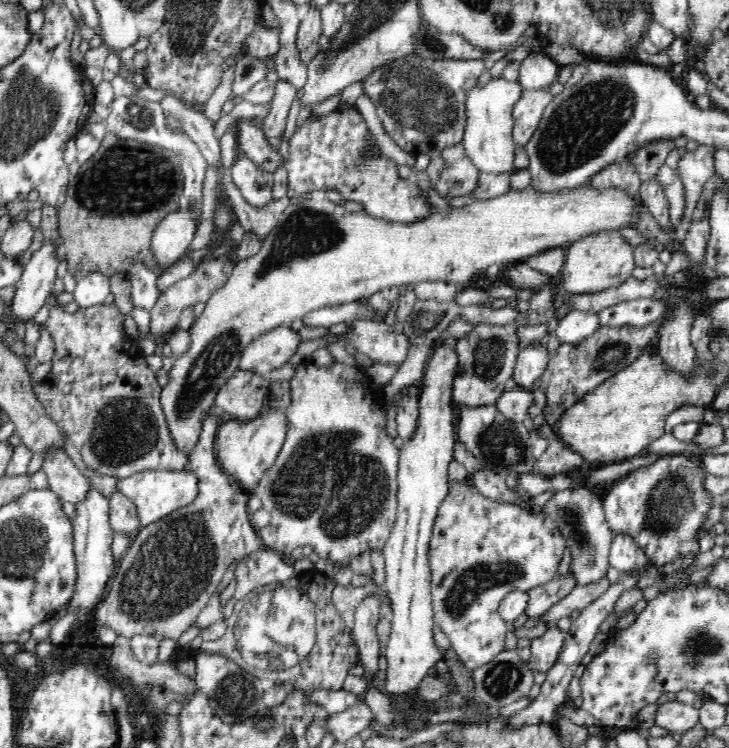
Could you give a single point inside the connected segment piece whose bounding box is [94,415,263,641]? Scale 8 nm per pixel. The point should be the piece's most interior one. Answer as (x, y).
(171, 570)

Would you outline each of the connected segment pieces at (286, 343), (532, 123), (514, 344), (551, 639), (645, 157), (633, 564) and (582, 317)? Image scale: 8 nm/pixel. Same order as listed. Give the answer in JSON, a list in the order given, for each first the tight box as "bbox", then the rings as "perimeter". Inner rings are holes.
[{"bbox":[239,326,300,376],"perimeter":[[[279,326],[257,336],[242,351],[239,369],[268,376],[296,354],[300,335],[290,326]]]},{"bbox":[511,89,553,147],"perimeter":[[[548,89],[524,90],[511,107],[514,119],[513,140],[516,146],[526,147],[532,139],[546,106],[553,100]]]},{"bbox":[453,323,520,407],"perimeter":[[[518,323],[474,325],[464,338],[456,340],[460,364],[453,378],[453,402],[456,406],[479,407],[494,405],[504,392],[504,384],[513,376],[520,352],[518,345]]]},{"bbox":[528,626,565,672],"perimeter":[[[556,626],[547,629],[540,638],[532,640],[531,657],[528,662],[531,669],[538,670],[538,672],[548,672],[554,666],[558,654],[562,650],[564,640],[565,634]]]},{"bbox":[632,140,676,180],"perimeter":[[[661,140],[646,144],[646,146],[636,150],[632,165],[636,167],[636,173],[640,175],[640,180],[654,177],[659,166],[666,161],[666,158],[676,144],[673,140]]]},{"bbox":[609,533,648,574],"perimeter":[[[623,533],[613,538],[609,553],[609,566],[620,574],[642,568],[648,562],[648,556],[638,547],[636,540]]]},{"bbox":[555,309,600,344],"perimeter":[[[570,309],[557,322],[555,331],[560,343],[574,344],[588,338],[600,326],[597,313]]]}]

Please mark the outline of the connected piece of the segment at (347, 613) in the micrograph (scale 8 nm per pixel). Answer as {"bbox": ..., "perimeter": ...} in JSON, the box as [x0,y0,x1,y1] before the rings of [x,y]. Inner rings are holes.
{"bbox":[331,584,375,630],"perimeter":[[[374,584],[354,587],[352,585],[344,587],[336,585],[332,591],[331,601],[338,609],[346,627],[350,630],[355,626],[355,612],[361,600],[375,591]]]}

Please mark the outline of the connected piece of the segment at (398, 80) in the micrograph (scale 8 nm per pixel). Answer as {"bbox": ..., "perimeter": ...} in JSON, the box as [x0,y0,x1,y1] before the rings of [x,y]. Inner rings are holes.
{"bbox":[362,55,484,156],"perimeter":[[[409,55],[372,71],[362,81],[364,95],[369,96],[375,104],[377,115],[382,121],[383,127],[392,140],[404,152],[412,153],[414,156],[420,153],[429,152],[433,148],[446,149],[452,146],[452,141],[463,143],[466,126],[466,109],[464,92],[470,86],[474,86],[476,80],[484,75],[482,62],[472,62],[456,59],[422,59],[418,55]]]}

